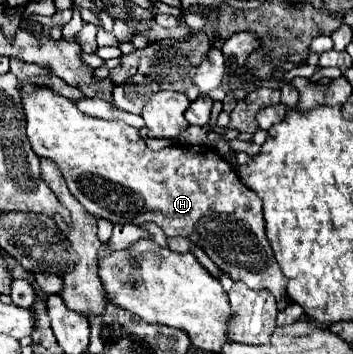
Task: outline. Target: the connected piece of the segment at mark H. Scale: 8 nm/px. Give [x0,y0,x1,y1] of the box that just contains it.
[22,88,288,300]

